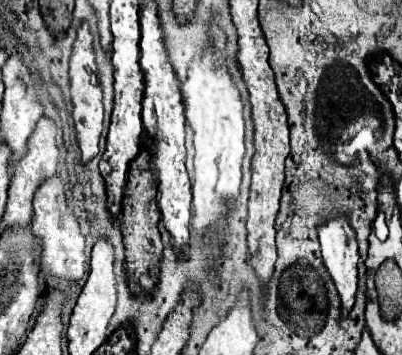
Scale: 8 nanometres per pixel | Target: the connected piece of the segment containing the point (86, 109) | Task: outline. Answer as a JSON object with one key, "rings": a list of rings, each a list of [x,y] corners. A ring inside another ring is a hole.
{"rings":[[[84,23],[78,29],[78,39],[74,43],[74,51],[70,57],[70,91],[72,91],[72,117],[76,127],[76,139],[82,153],[82,163],[88,163],[98,155],[98,139],[102,133],[102,89],[96,75],[96,63],[94,63],[94,51],[92,51],[92,35],[88,31],[88,25]]]}

